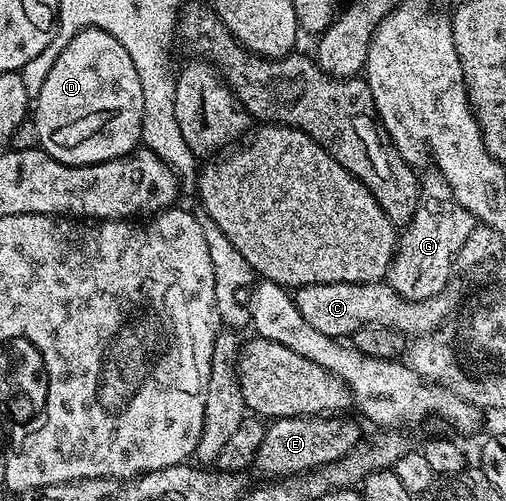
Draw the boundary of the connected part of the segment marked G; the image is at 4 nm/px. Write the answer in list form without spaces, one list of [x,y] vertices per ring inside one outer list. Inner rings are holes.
[[[437,171],[422,174],[419,182],[419,206],[413,219],[402,230],[395,256],[387,266],[386,284],[410,301],[424,301],[444,292],[455,269],[457,250],[477,224],[475,217],[453,195],[449,183]]]

